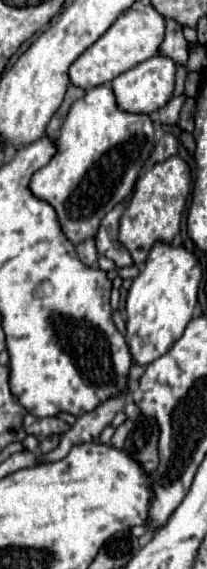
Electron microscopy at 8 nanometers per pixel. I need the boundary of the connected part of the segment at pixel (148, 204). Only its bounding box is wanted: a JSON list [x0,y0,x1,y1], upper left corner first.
[120,157,190,267]

